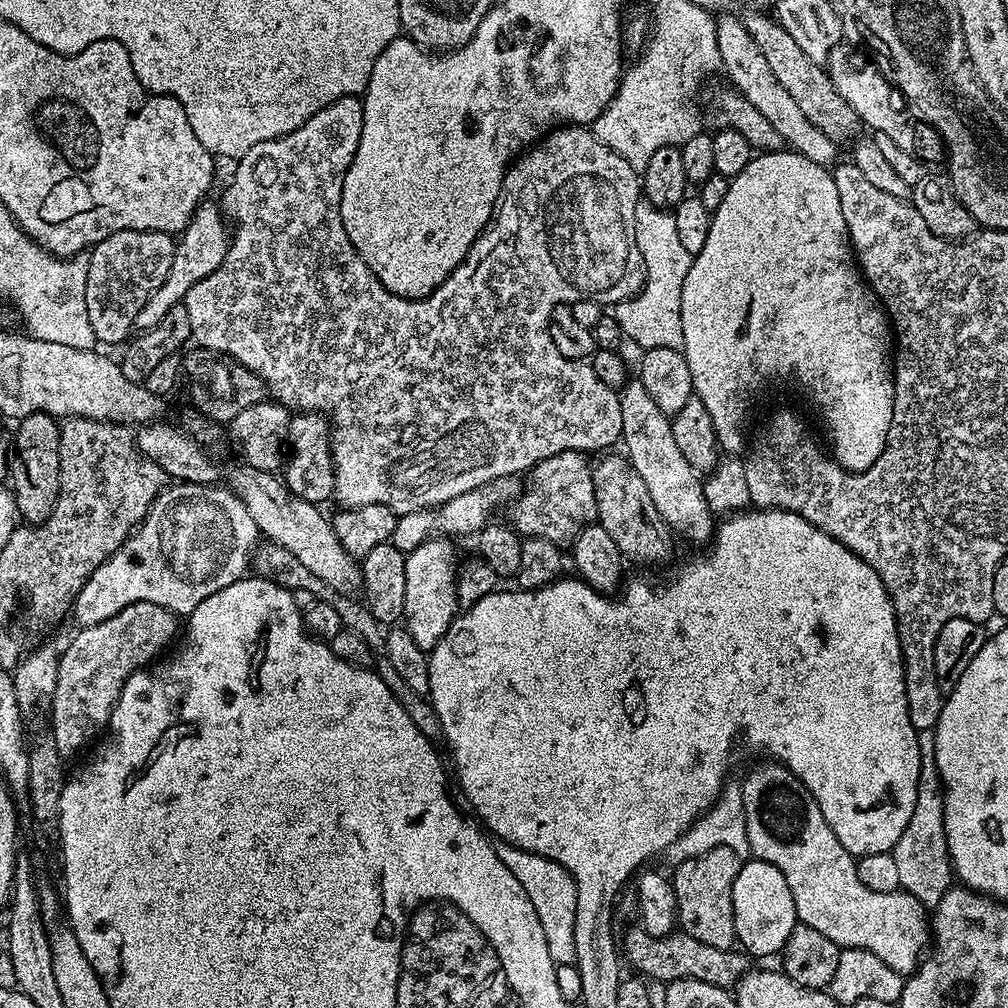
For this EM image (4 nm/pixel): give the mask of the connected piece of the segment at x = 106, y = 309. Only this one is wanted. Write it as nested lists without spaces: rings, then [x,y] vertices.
[[[122,230],[94,245],[88,256],[85,302],[91,329],[101,345],[120,346],[133,335],[138,310],[166,282],[175,253],[176,240],[169,233],[150,230]]]

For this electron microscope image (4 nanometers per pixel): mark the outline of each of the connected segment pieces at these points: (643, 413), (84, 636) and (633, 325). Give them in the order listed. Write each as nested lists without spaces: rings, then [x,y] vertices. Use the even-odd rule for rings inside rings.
[[[639,378],[629,379],[619,389],[622,406],[622,444],[626,449],[629,462],[638,470],[646,490],[650,490],[650,499],[654,502],[658,514],[668,523],[673,533],[685,536],[692,544],[700,544],[709,539],[714,532],[714,514],[706,506],[704,480],[701,473],[686,462],[686,457],[678,451],[672,433],[672,422],[667,414],[658,410],[654,398],[642,386]]]
[[[138,602],[126,606],[114,614],[114,618],[106,618],[106,622],[77,631],[68,649],[59,653],[58,682],[50,697],[50,734],[61,757],[68,758],[71,752],[78,751],[83,744],[90,743],[107,729],[112,708],[118,702],[118,694],[126,678],[139,668],[151,665],[159,657],[156,655],[171,642],[176,623],[176,613],[154,602]]]
[[[641,202],[636,206],[634,218],[636,245],[644,259],[644,284],[640,293],[630,296],[615,305],[614,315],[625,337],[640,347],[681,350],[684,347],[682,334],[682,282],[692,265],[692,255],[678,239],[678,226],[674,226],[672,212],[655,208],[652,204]]]

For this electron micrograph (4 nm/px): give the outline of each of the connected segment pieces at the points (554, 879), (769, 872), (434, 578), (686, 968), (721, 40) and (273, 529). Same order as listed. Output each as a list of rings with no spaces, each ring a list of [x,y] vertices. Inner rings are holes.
[[[503,842],[496,844],[498,858],[506,865],[506,870],[518,878],[522,890],[526,890],[526,898],[534,906],[538,914],[538,922],[542,922],[542,934],[546,934],[546,950],[550,950],[550,958],[555,964],[576,964],[578,957],[574,950],[574,914],[576,913],[576,884],[572,875],[557,860],[515,848]]]
[[[755,858],[741,863],[738,878],[734,878],[734,926],[739,947],[749,950],[755,944],[773,944],[776,950],[783,949],[797,922],[794,894],[790,894],[782,870]]]
[[[448,538],[425,540],[422,546],[418,546],[413,552],[407,553],[404,558],[406,562],[406,606],[404,607],[402,624],[403,627],[407,628],[410,638],[414,638],[414,642],[418,642],[418,646],[425,650],[435,648],[458,615],[456,602],[458,559],[456,560],[456,548],[452,544],[455,543]]]
[[[633,926],[624,936],[622,954],[641,972],[637,973],[649,981],[697,980],[710,982],[710,986],[725,990],[735,989],[750,968],[747,958],[744,957],[747,955],[743,951],[717,950],[715,946],[706,946],[698,942],[698,938],[690,938],[690,934],[679,930],[671,932],[669,936],[651,936],[646,934],[644,928]]]
[[[739,15],[723,16],[716,20],[718,52],[721,54],[723,70],[728,71],[728,76],[732,79],[731,87],[746,97],[750,106],[754,106],[754,110],[758,110],[758,114],[762,114],[762,118],[766,118],[766,122],[770,122],[770,126],[778,130],[778,134],[791,151],[810,158],[810,162],[818,162],[825,166],[835,165],[838,160],[837,141],[822,134],[822,130],[818,130],[818,126],[814,126],[814,122],[810,122],[810,118],[802,114],[801,108],[779,84],[778,78],[774,78],[762,50],[758,50],[758,42],[754,42],[754,38],[746,30],[743,19]]]
[[[245,463],[239,467],[229,474],[228,480],[226,476],[226,484],[244,503],[246,510],[250,510],[250,518],[254,518],[261,537],[290,550],[290,554],[294,554],[302,566],[322,578],[322,582],[329,584],[334,591],[353,598],[359,597],[364,591],[360,560],[350,555],[342,542],[338,542],[331,519],[327,515],[323,516],[317,505],[306,502],[303,496],[293,494],[283,479],[275,480],[277,477],[273,473],[263,472]]]

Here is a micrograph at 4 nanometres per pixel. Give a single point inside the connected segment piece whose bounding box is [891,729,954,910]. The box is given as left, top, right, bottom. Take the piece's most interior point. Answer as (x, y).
(924, 870)

